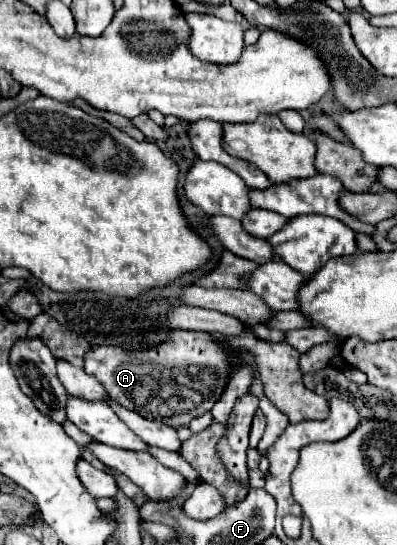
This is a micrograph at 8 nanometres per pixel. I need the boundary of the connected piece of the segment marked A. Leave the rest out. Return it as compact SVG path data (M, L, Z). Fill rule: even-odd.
M173 329L165 333L165 341L141 351L93 345L85 353L85 371L93 375L105 387L107 395L123 407L173 427L189 425L191 419L207 413L219 399L219 383L221 391L227 383L231 357L227 349L221 345L217 347L213 341L215 339L209 333ZM179 377L181 385L177 381Z

